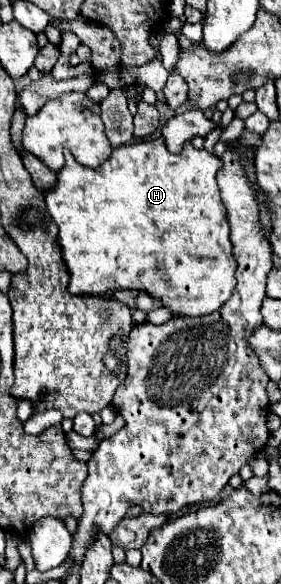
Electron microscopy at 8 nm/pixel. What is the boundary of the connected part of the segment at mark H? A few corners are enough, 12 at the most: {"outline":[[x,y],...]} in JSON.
{"outline":[[165,140],[45,192],[69,292],[235,290],[219,156]]}

